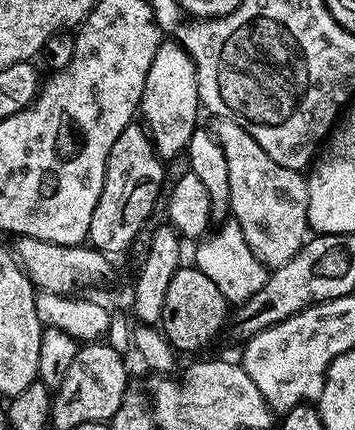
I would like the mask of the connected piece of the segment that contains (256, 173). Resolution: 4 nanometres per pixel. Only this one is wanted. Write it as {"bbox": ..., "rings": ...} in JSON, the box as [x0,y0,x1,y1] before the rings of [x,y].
{"bbox":[212,119,312,271],"rings":[[[225,119],[213,122],[212,132],[214,138],[220,143],[224,157],[228,159],[228,187],[230,188],[230,211],[233,220],[237,221],[252,255],[265,265],[267,270],[273,271],[284,267],[294,256],[305,247],[312,230],[308,219],[308,187],[307,178],[299,170],[280,167],[276,159],[268,156],[268,151],[248,135],[240,123],[232,123]]]}

